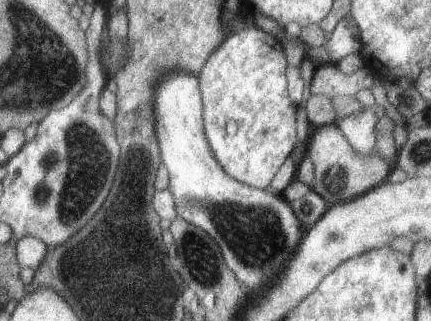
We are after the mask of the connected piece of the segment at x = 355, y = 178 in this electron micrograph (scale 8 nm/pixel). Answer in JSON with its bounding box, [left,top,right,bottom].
[306,123,394,206]

